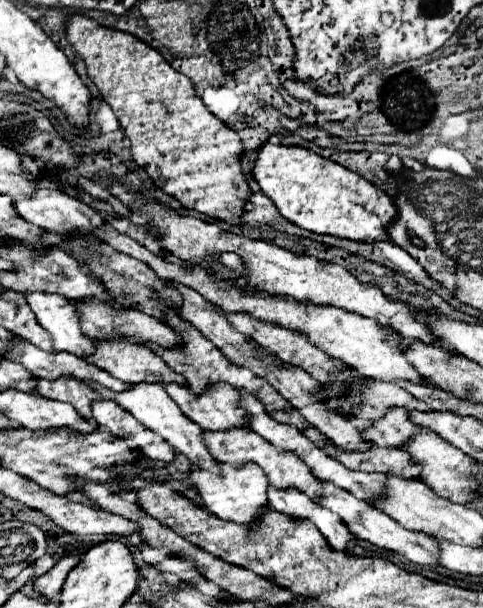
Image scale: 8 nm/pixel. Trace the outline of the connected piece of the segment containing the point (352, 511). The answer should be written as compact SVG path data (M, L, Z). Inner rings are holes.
M321 482L321 490L325 490L325 494L321 494L321 498L315 498L315 502L319 506L325 506L327 510L339 514L341 520L349 526L349 530L353 530L353 534L357 538L367 540L385 550L395 550L415 564L423 564L423 566L439 564L437 546L435 546L433 538L429 538L427 534L413 534L413 530L405 530L403 526L397 526L397 522L393 522L393 518L389 518L385 512L381 512L379 508L375 508L359 498L353 498L353 494L349 494L347 490L341 490L339 486L333 486L333 482Z

